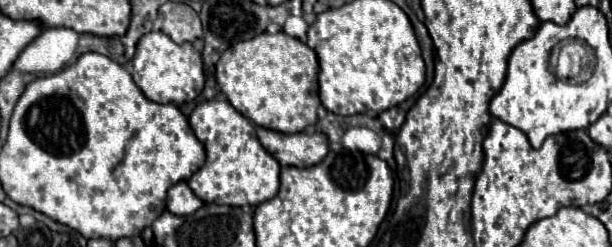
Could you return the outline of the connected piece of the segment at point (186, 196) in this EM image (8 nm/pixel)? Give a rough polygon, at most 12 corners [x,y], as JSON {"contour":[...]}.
{"contour":[[185,181],[167,193],[167,211],[173,215],[195,213],[203,201]]}

